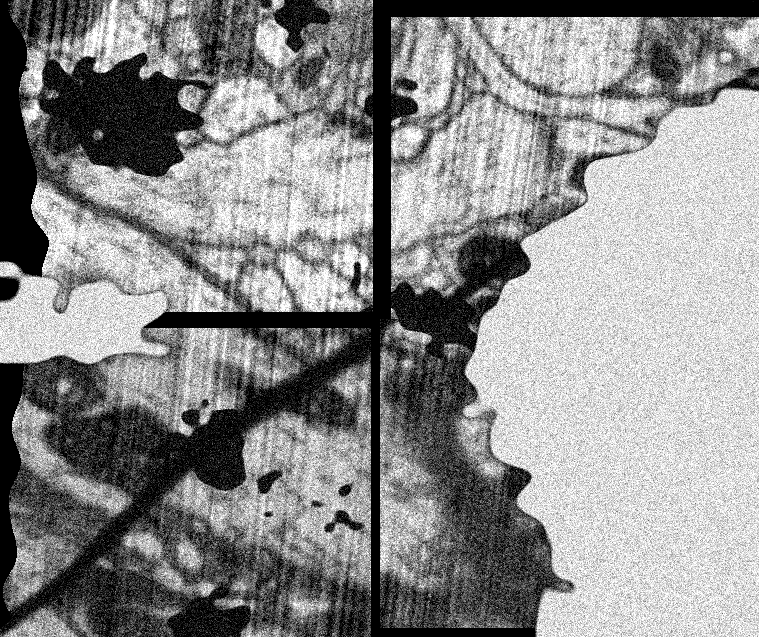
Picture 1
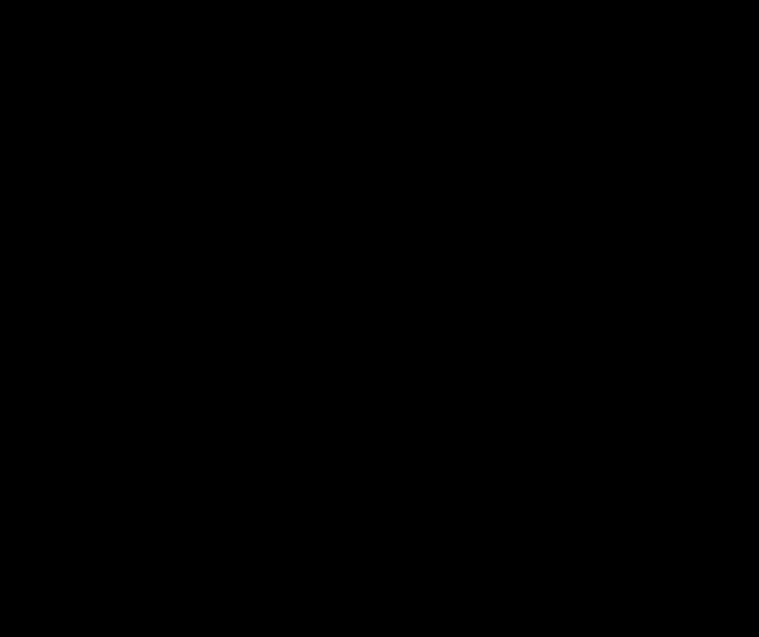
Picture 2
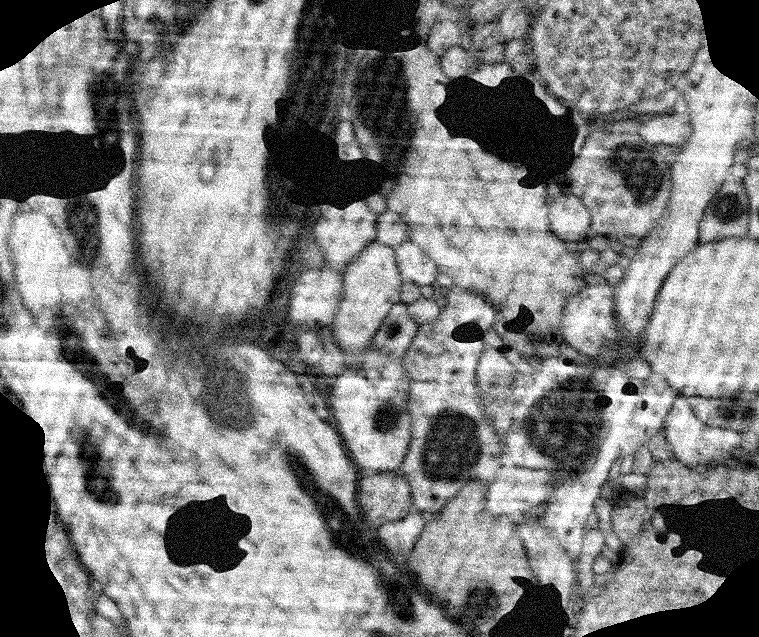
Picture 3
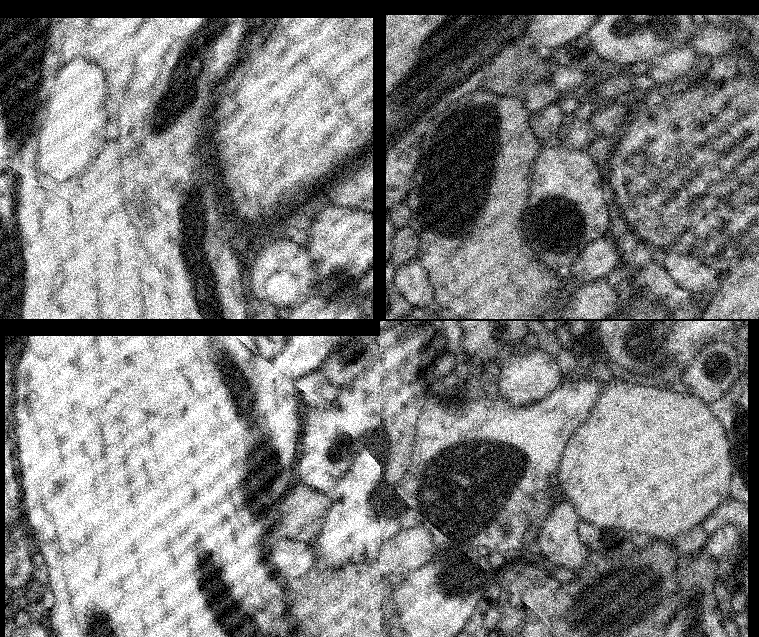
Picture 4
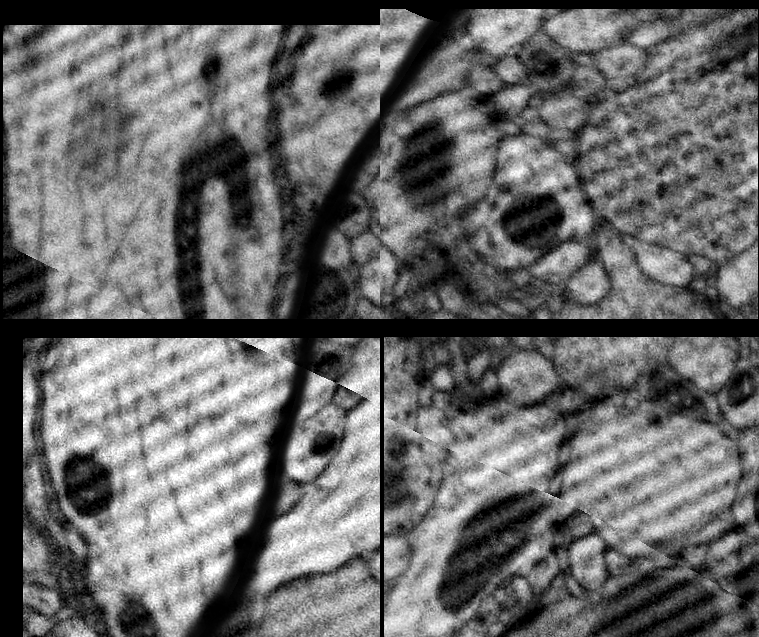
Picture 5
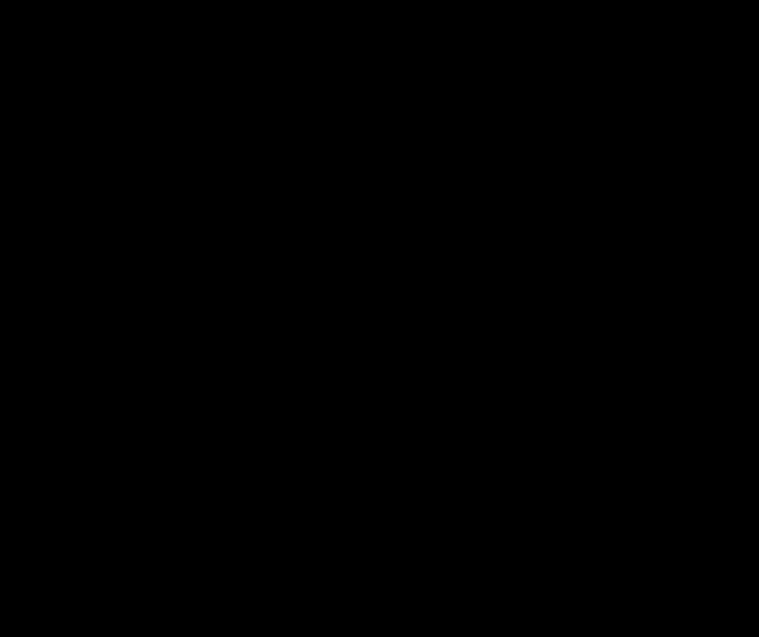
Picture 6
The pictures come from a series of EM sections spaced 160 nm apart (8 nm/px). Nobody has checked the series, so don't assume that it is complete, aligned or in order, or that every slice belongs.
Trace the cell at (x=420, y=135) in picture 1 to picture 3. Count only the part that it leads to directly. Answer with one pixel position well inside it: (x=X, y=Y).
(x=569, y=218)

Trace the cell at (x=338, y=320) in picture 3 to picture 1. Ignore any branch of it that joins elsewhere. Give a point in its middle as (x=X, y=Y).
(x=320, y=290)

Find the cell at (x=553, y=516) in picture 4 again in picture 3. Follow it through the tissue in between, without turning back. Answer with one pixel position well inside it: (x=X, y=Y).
(x=692, y=443)

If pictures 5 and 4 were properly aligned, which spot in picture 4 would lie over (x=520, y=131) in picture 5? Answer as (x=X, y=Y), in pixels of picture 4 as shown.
(x=551, y=142)

